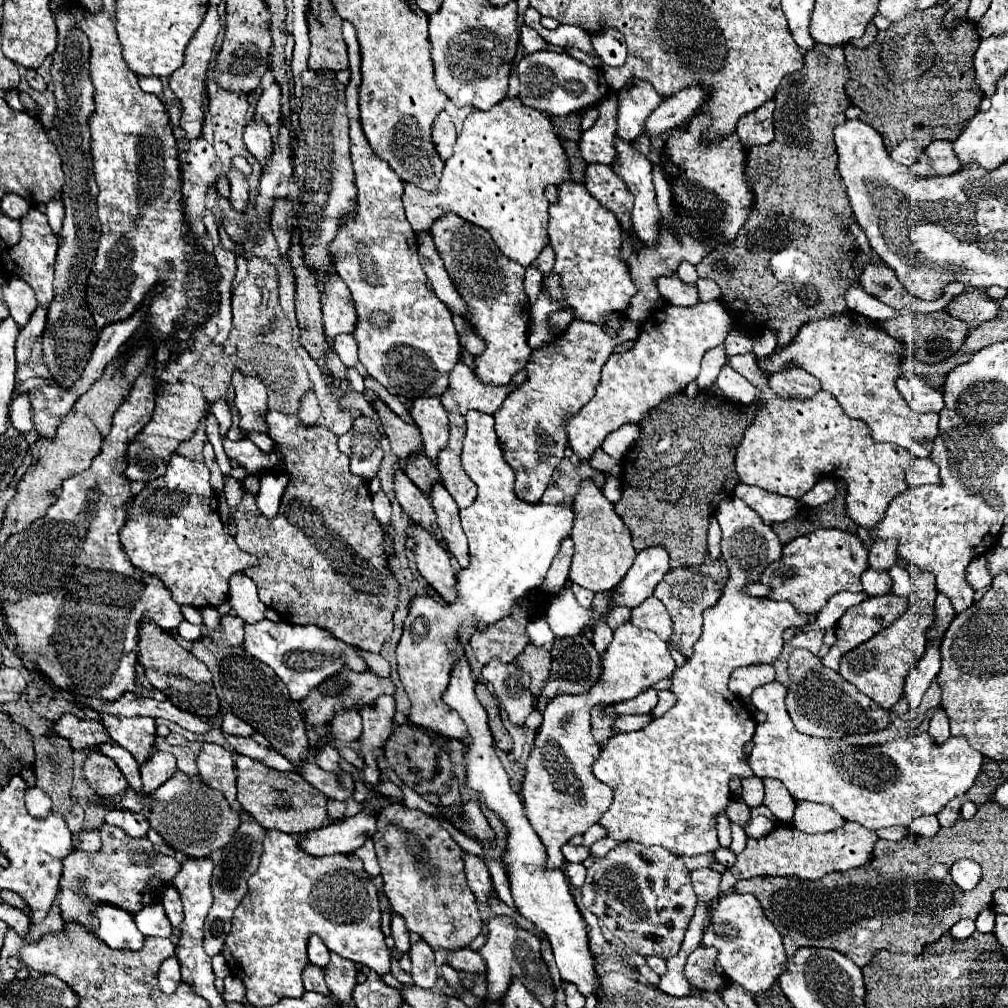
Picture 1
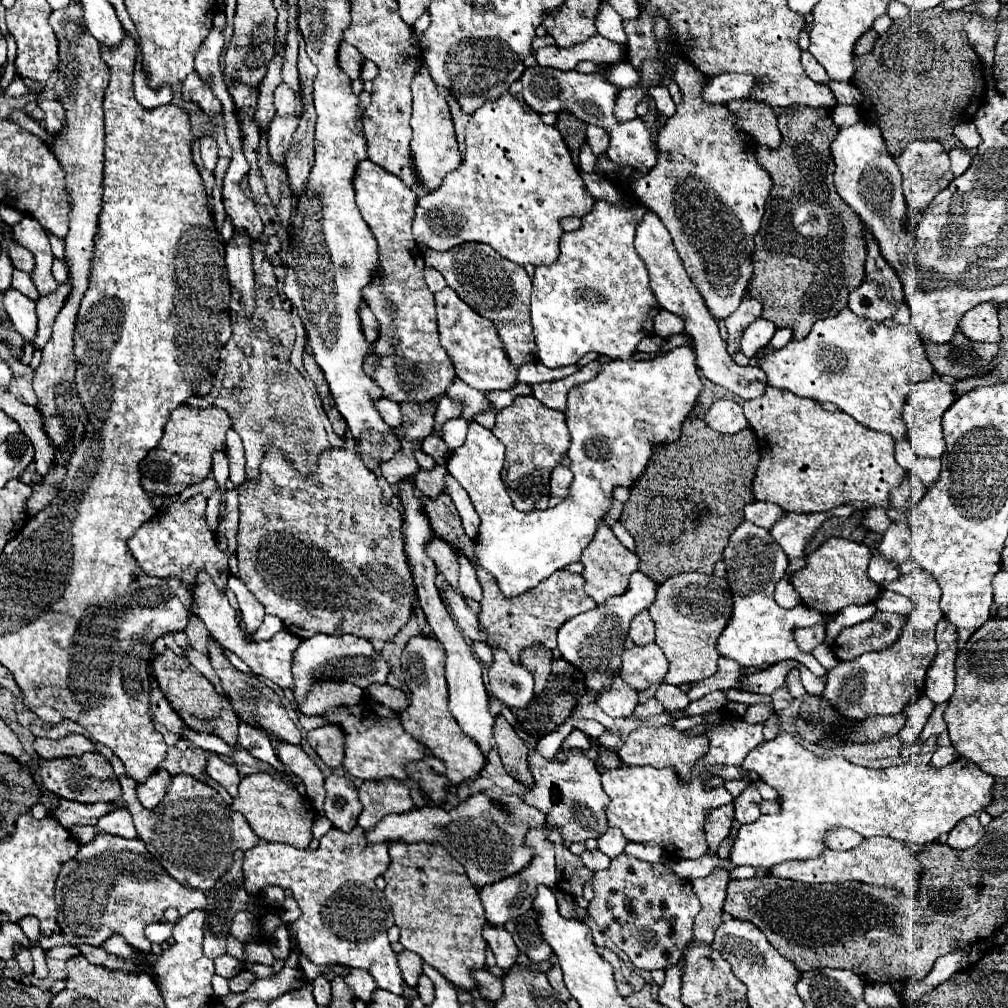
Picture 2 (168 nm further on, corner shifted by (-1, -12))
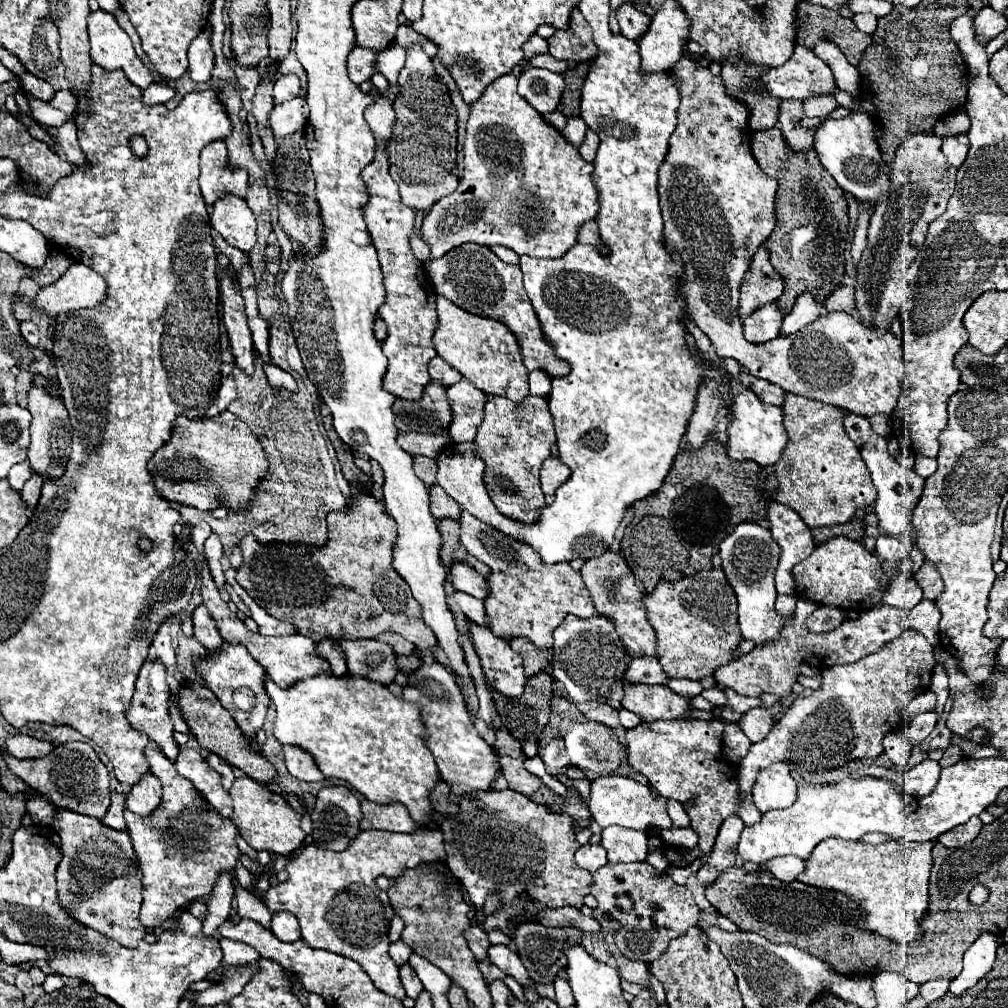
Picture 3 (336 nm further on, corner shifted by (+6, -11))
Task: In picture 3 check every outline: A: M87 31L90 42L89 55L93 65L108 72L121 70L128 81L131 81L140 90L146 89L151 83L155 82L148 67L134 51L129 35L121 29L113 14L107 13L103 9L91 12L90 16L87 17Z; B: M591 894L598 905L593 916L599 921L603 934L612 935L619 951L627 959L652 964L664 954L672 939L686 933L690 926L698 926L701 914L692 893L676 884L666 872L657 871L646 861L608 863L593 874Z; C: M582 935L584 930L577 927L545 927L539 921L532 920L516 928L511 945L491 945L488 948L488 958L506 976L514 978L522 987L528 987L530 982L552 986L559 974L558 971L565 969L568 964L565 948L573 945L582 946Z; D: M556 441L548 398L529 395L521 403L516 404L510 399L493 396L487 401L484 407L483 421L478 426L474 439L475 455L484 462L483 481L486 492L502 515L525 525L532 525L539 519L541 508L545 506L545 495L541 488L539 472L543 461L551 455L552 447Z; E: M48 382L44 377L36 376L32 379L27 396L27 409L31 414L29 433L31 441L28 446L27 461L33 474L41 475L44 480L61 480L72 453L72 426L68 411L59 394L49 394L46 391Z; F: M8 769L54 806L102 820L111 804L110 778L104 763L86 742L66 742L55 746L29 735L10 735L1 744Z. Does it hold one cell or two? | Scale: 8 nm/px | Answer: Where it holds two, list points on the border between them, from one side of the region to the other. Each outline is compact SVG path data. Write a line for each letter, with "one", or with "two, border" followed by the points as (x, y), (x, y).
A: one
B: one
C: two, border (511, 944), (522, 963), (531, 981)
D: one
E: one
F: two, border (55, 746), (48, 754), (38, 758), (16, 758), (4, 751)

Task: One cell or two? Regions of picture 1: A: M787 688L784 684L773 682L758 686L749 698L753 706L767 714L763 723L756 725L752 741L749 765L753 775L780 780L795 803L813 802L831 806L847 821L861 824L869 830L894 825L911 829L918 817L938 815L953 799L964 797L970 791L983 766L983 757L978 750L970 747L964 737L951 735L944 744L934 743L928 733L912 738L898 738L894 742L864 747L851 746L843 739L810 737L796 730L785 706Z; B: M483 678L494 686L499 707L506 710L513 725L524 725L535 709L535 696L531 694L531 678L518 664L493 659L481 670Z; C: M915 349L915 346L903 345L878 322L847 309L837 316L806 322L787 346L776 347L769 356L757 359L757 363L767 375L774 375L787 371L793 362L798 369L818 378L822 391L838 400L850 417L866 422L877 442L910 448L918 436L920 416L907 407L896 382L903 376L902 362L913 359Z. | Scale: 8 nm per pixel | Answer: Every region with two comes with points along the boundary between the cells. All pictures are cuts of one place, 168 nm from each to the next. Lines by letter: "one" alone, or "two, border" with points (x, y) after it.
A: one
B: one
C: one

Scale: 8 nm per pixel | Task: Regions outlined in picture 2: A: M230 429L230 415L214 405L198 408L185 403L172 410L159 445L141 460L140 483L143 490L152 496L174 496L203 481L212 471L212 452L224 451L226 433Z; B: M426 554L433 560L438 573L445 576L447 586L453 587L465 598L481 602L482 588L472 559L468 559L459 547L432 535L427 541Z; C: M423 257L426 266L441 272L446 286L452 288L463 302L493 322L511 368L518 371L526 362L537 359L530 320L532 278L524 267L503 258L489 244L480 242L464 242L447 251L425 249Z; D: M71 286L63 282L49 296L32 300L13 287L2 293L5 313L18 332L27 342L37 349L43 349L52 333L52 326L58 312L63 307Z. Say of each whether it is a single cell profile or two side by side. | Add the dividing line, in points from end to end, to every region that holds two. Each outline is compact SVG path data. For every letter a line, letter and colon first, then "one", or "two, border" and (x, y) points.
A: one
B: two, border (454, 547), (454, 554), (458, 563), (457, 584), (460, 592)
C: one
D: two, border (36, 300), (37, 328), (32, 340), (33, 342)

